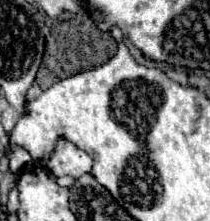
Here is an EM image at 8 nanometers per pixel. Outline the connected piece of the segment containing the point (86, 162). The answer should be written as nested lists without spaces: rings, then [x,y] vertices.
[[[60,137],[56,141],[56,147],[54,147],[54,153],[52,157],[48,159],[46,167],[56,175],[56,177],[62,177],[62,175],[70,175],[70,177],[82,177],[84,173],[90,173],[94,165],[94,159],[78,149],[74,143],[66,141],[64,137]]]

